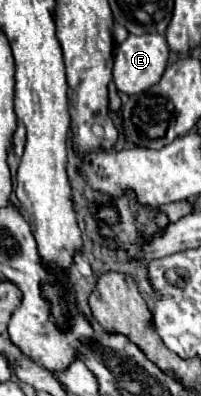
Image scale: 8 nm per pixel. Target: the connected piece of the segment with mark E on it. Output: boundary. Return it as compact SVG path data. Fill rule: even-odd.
M128 35L126 41L122 41L118 45L118 51L116 51L116 57L114 57L114 83L118 87L118 91L126 93L126 95L134 95L134 93L142 93L144 89L152 87L154 83L160 81L164 69L166 69L166 63L168 63L168 43L162 35Z

